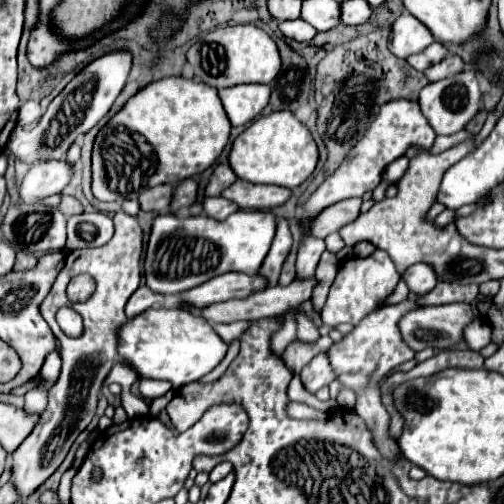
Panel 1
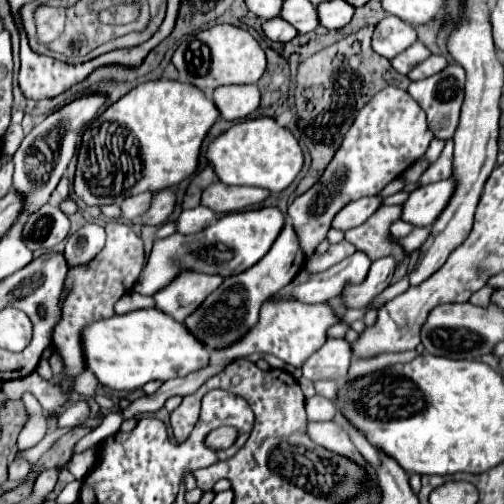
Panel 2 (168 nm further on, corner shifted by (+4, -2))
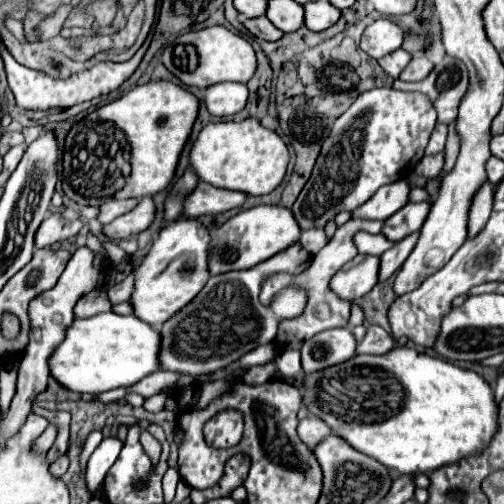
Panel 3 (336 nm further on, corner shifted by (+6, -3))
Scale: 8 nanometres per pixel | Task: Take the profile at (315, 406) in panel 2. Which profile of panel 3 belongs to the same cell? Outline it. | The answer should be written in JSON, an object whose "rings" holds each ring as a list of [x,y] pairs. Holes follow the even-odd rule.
{"rings":[[[307,416],[307,418],[303,418],[303,420],[299,422],[297,434],[299,434],[299,438],[303,440],[303,444],[309,446],[311,452],[313,452],[313,450],[317,448],[317,444],[321,442],[321,438],[325,438],[327,434],[331,434],[331,430],[325,428],[325,424],[323,424],[319,418],[315,420],[313,416]]]}

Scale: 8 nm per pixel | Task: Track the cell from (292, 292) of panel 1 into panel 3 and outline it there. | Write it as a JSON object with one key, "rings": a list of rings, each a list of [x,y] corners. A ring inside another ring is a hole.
{"rings":[[[359,254],[353,262],[345,264],[331,280],[331,290],[343,300],[361,298],[379,282],[379,256]]]}

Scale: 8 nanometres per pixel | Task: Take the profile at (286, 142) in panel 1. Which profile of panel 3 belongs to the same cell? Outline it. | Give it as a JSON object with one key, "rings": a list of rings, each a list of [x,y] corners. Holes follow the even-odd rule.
{"rings":[[[257,118],[241,122],[209,122],[189,150],[189,164],[197,178],[211,186],[261,196],[273,192],[283,180],[289,164],[289,152],[285,142],[273,130],[263,128]]]}

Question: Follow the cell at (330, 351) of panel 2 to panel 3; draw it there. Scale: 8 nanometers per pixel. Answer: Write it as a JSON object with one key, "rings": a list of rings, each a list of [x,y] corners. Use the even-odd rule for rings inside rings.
{"rings":[[[349,328],[325,330],[325,332],[309,338],[301,346],[301,366],[303,366],[303,372],[307,372],[307,374],[303,374],[301,400],[307,406],[311,416],[321,418],[335,434],[339,434],[345,442],[349,442],[349,446],[353,446],[355,450],[359,450],[359,452],[363,452],[363,454],[367,454],[371,458],[375,458],[377,462],[385,464],[387,468],[397,470],[399,474],[427,474],[427,472],[433,472],[433,470],[437,470],[437,468],[441,468],[445,464],[459,462],[463,456],[471,456],[475,452],[481,452],[489,444],[491,436],[497,430],[497,404],[493,400],[493,388],[479,374],[475,374],[471,370],[463,370],[459,366],[453,366],[453,364],[449,364],[449,362],[445,362],[441,358],[425,356],[425,354],[421,354],[415,348],[409,348],[409,346],[395,346],[387,354],[355,354],[355,346],[357,346],[357,342],[355,342],[355,336],[351,334]]]}

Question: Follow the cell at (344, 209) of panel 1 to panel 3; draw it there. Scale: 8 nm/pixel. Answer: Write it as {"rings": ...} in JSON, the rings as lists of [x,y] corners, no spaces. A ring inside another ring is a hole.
{"rings":[[[405,180],[387,184],[379,188],[377,194],[371,196],[363,206],[353,210],[353,218],[387,220],[409,202],[409,192],[411,192],[411,186]]]}

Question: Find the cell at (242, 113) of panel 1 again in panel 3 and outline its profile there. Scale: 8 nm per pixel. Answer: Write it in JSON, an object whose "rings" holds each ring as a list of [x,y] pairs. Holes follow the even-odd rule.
{"rings":[[[213,84],[205,90],[205,106],[217,118],[231,118],[245,108],[248,97],[245,84]]]}

